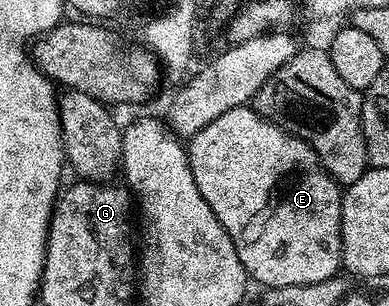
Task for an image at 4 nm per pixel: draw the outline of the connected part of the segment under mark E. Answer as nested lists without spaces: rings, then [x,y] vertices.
[[[238,105],[201,127],[185,148],[201,199],[213,207],[213,215],[233,239],[237,259],[241,259],[244,274],[252,282],[260,281],[267,289],[280,289],[321,283],[340,272],[343,189],[323,170],[309,143],[267,121],[254,108]]]

